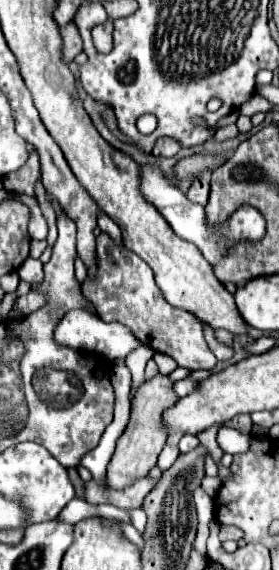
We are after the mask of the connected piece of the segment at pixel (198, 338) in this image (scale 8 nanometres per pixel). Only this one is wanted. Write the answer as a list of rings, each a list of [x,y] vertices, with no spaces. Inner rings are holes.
[[[104,232],[96,238],[96,252],[98,252],[98,276],[96,280],[86,280],[82,290],[88,300],[94,304],[98,316],[106,322],[120,322],[132,328],[132,332],[142,340],[144,346],[152,348],[154,352],[164,352],[172,356],[178,366],[186,366],[192,370],[212,370],[216,366],[216,356],[208,348],[204,340],[204,326],[196,316],[186,310],[178,310],[170,306],[160,288],[156,286],[154,278],[150,278],[150,266],[130,252],[128,248],[116,246],[110,242],[110,236]]]

